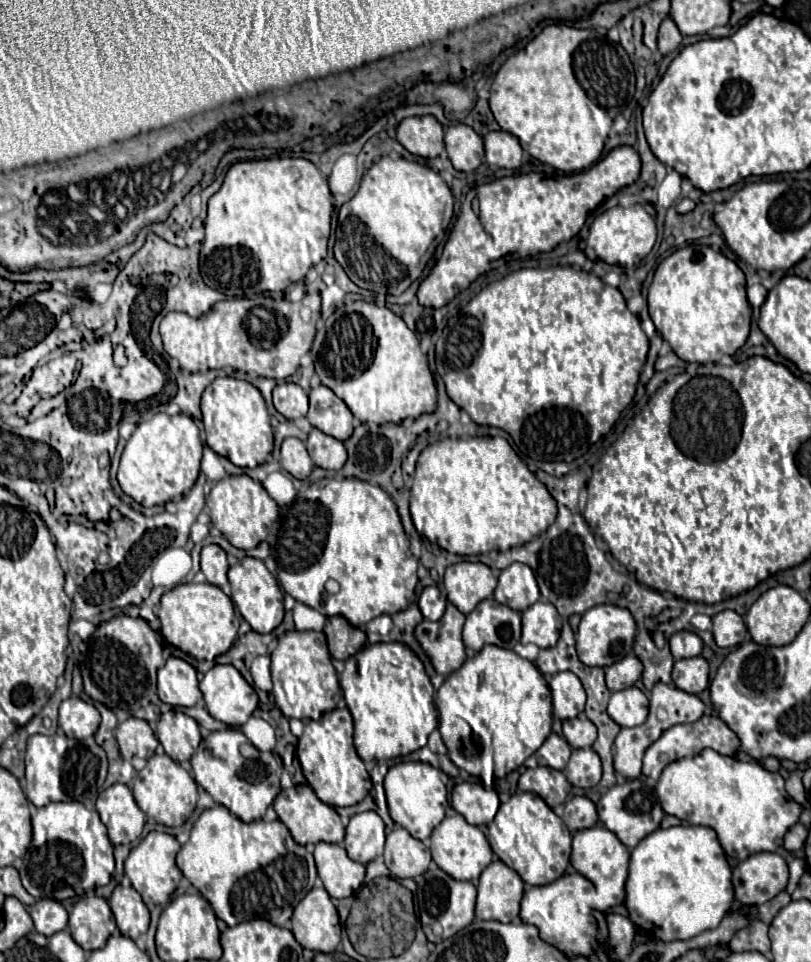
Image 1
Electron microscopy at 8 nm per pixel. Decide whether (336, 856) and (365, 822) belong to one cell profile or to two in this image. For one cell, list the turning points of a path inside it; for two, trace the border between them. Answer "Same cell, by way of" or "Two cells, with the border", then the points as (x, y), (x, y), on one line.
Two cells, with the border (342, 843), (342, 845), (344, 845), (345, 847), (345, 850), (347, 851), (347, 856), (349, 856), (351, 860), (359, 862), (359, 864), (365, 865)

